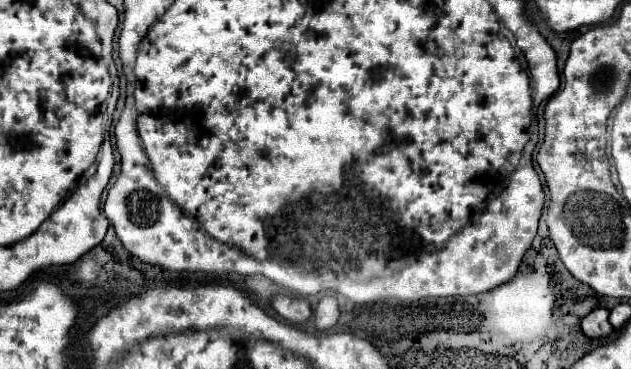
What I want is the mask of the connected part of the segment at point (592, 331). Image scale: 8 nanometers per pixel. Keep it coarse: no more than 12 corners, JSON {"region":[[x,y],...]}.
{"region":[[596,308],[582,318],[588,338],[610,336],[608,310]]}

